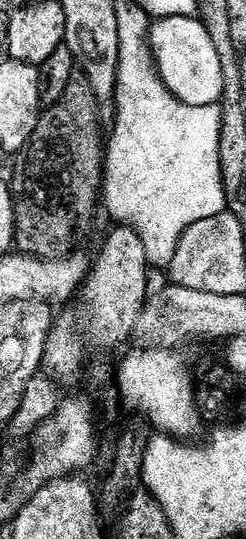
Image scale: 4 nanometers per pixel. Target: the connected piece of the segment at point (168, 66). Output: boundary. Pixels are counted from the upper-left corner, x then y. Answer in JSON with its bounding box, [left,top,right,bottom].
[149,16,224,106]

